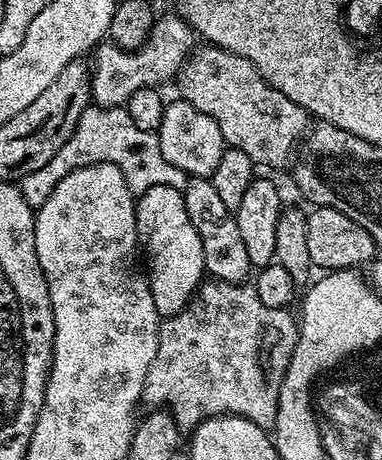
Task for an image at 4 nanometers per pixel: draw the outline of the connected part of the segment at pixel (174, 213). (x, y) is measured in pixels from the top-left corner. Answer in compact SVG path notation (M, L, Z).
M153 186L148 192L137 195L136 224L138 241L144 255L144 270L150 280L152 304L162 318L179 314L204 281L206 265L200 236L184 208L181 190L167 186Z

